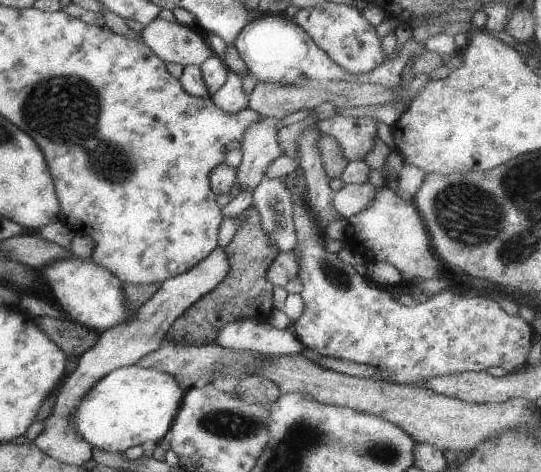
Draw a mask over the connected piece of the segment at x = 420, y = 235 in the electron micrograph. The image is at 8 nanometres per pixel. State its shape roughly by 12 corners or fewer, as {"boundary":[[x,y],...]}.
{"boundary":[[386,185],[347,218],[347,246],[404,281],[442,276],[415,204]]}

